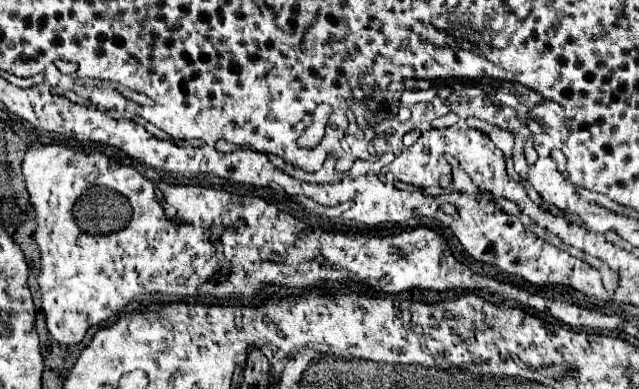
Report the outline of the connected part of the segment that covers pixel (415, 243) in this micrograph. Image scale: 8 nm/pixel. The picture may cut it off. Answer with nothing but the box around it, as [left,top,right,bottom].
[22,144,622,346]

